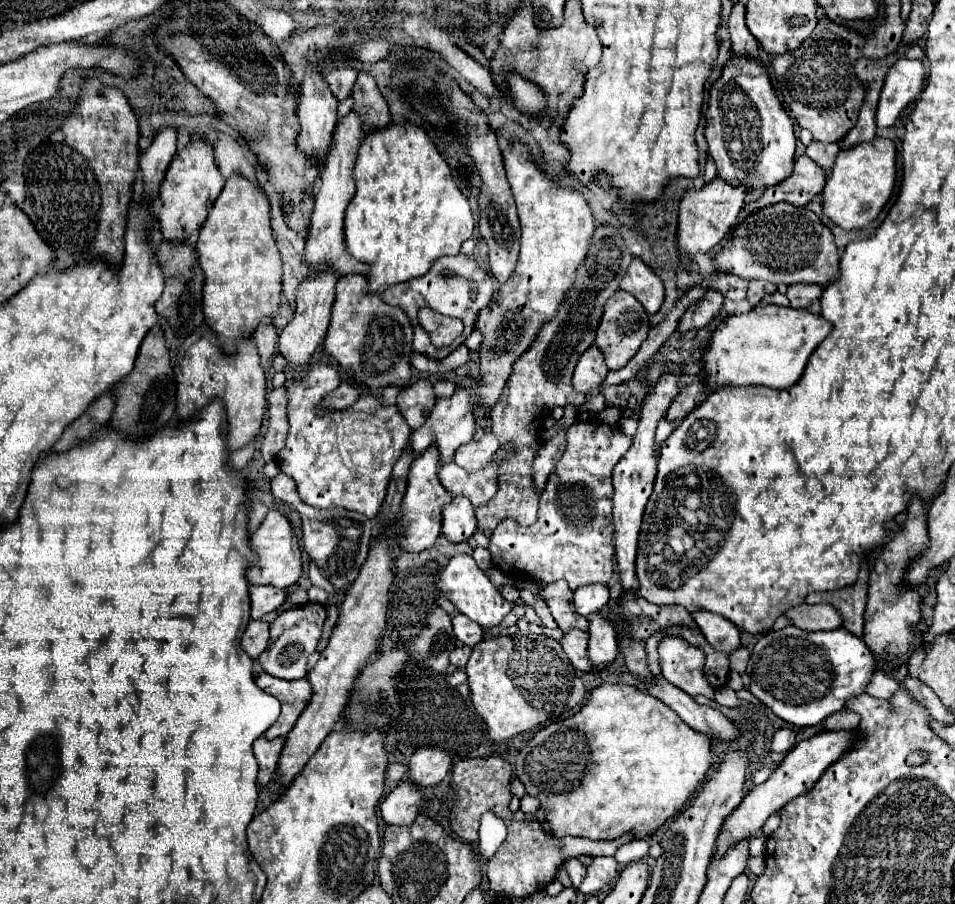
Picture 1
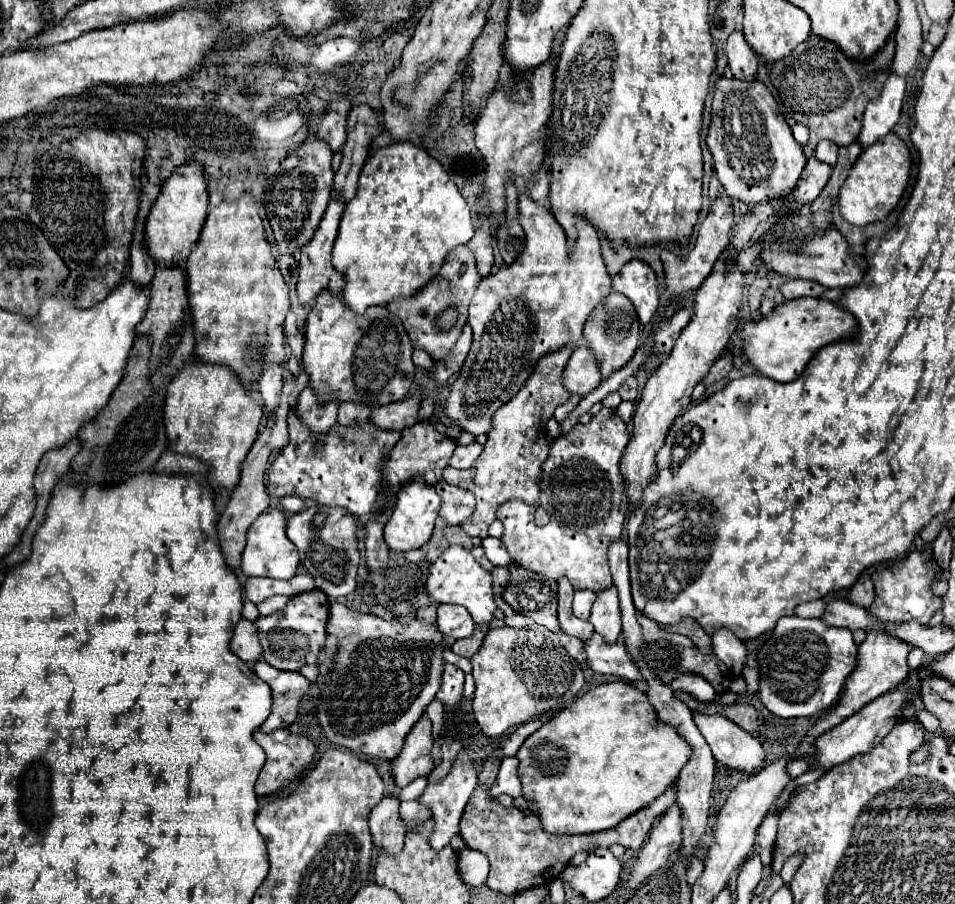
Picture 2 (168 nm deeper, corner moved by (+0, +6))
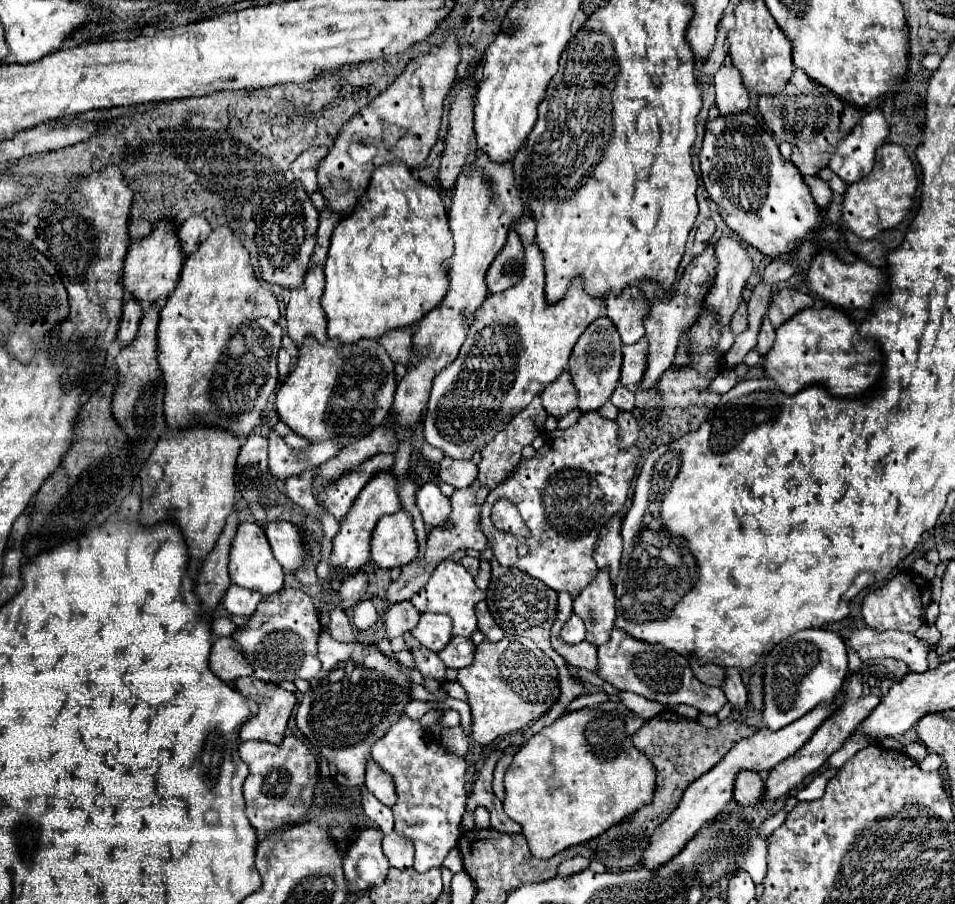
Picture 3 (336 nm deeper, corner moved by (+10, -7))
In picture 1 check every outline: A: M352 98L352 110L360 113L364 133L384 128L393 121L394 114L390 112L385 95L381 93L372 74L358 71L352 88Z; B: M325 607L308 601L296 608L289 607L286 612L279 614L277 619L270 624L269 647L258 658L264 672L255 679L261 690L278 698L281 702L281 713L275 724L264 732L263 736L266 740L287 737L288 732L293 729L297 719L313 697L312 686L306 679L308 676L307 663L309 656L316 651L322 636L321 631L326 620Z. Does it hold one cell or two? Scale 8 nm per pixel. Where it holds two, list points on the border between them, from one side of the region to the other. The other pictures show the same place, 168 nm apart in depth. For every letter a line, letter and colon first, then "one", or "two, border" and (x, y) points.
A: one
B: two, border (264, 672), (266, 671), (271, 675), (286, 680), (305, 678)

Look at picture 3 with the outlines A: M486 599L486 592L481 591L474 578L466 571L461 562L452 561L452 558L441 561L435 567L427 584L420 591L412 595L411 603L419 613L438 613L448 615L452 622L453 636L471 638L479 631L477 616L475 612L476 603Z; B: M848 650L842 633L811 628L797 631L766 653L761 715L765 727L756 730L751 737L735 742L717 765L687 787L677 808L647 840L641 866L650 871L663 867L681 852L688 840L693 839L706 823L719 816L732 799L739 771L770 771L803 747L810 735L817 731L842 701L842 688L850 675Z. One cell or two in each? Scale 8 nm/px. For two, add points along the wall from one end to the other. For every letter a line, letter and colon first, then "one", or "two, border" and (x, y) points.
A: one
B: two, border (840, 693), (831, 702), (818, 704), (807, 714), (786, 726), (775, 730), (764, 727)

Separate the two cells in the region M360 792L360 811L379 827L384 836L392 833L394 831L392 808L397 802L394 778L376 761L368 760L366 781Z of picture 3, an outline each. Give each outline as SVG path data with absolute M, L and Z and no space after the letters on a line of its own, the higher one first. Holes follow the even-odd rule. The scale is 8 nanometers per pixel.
M368 760L366 781L363 786L386 807L393 808L397 802L394 778L383 770L376 761Z
M362 788L361 793L361 808L367 818L379 827L384 836L389 835L394 831L394 814L392 808L386 807L379 802L368 789Z

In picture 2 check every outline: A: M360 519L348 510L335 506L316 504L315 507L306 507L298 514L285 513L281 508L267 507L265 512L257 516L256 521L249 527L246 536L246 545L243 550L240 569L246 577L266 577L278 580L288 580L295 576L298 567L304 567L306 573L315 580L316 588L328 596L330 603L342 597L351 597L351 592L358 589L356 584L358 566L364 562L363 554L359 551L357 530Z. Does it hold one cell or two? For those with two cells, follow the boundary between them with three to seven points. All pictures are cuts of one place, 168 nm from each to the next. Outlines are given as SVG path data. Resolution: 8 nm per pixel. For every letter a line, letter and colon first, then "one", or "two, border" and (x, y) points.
A: two, border (288, 516), (285, 522), (286, 537), (296, 548), (300, 564)

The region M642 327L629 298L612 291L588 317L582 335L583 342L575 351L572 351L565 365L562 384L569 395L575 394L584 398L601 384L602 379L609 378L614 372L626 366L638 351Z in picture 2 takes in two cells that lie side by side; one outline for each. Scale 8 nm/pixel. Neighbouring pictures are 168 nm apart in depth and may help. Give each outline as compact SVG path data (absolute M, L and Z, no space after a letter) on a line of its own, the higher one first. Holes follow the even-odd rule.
M612 291L604 302L601 302L592 311L584 325L582 341L591 350L602 379L609 378L632 360L633 355L638 351L642 327L629 298L623 297L623 294L615 293L615 291Z
M580 344L572 354L563 370L562 384L569 395L584 398L602 382L598 364L587 346Z

